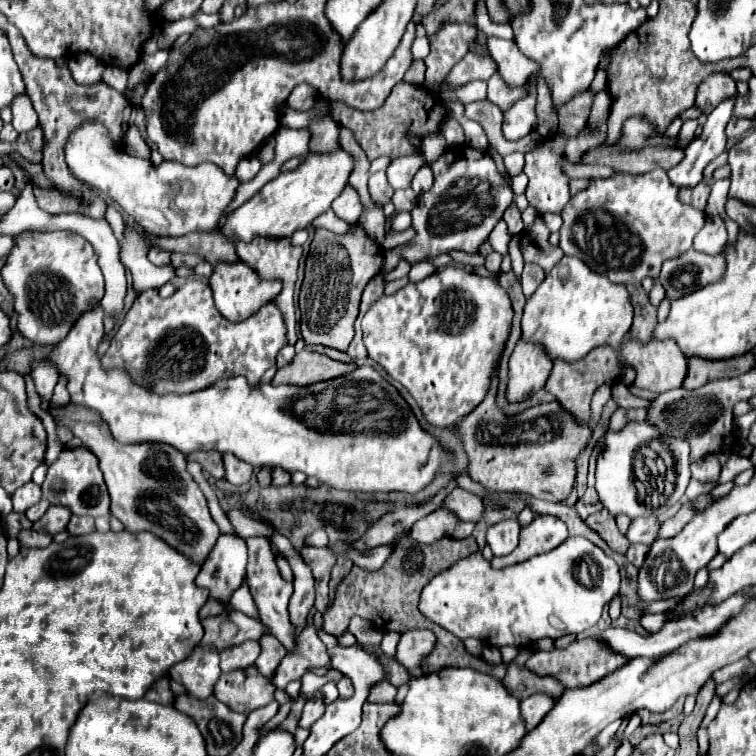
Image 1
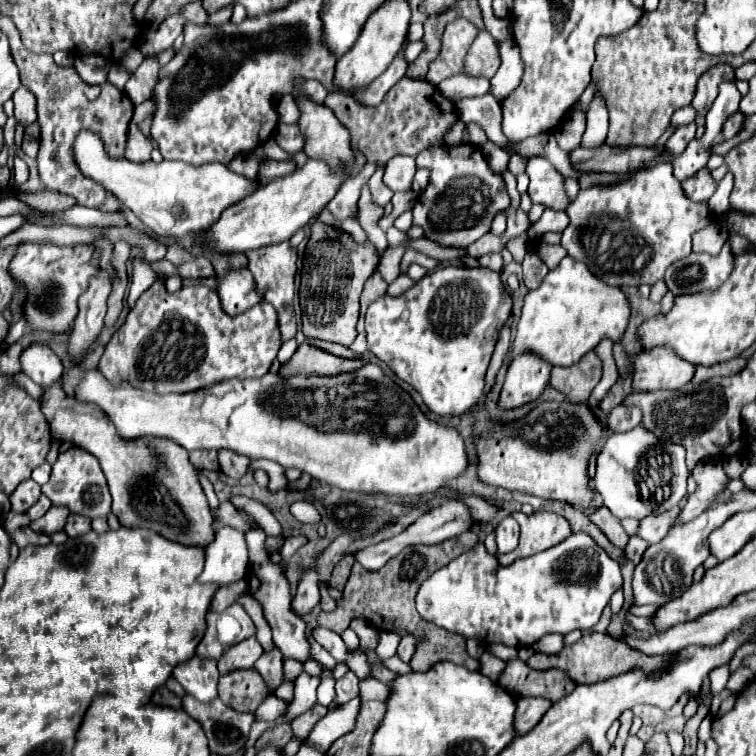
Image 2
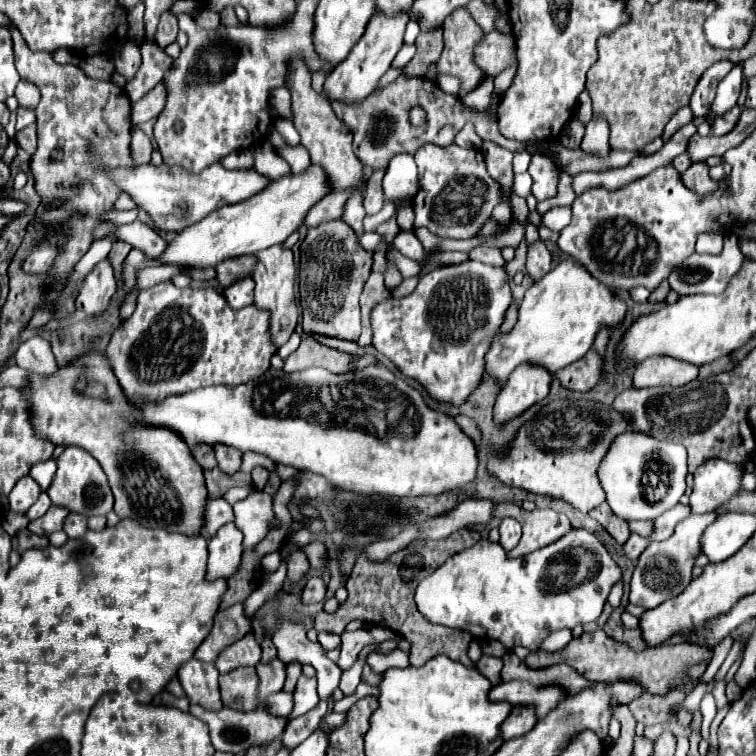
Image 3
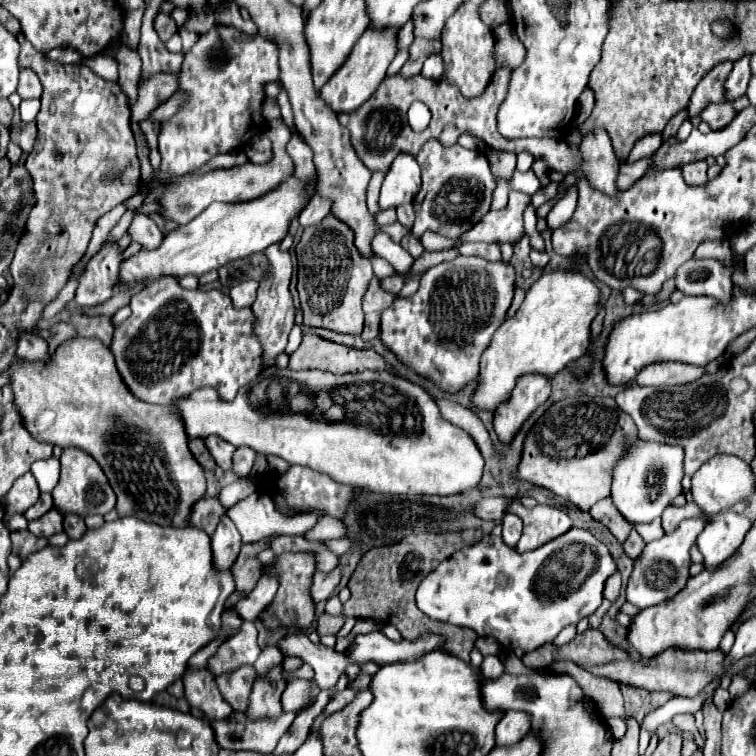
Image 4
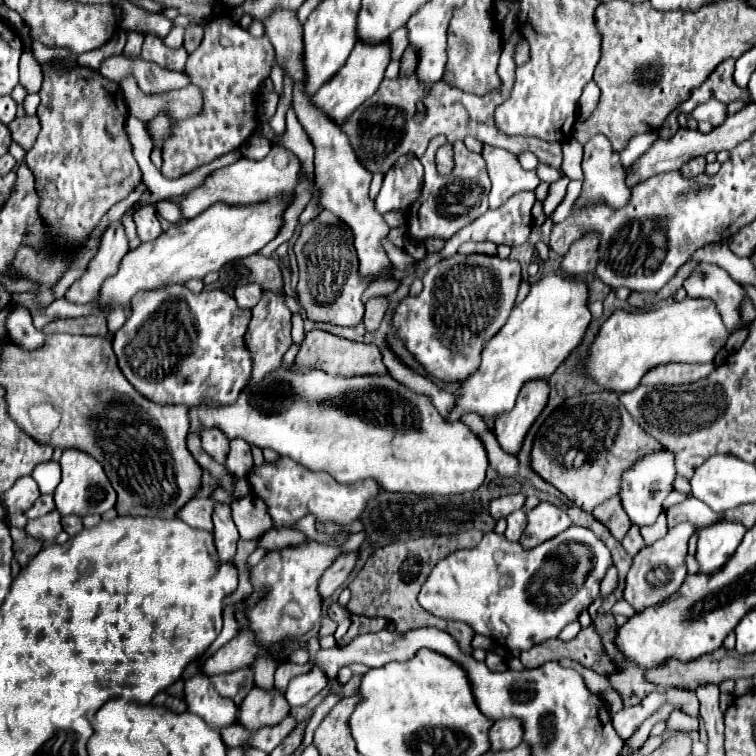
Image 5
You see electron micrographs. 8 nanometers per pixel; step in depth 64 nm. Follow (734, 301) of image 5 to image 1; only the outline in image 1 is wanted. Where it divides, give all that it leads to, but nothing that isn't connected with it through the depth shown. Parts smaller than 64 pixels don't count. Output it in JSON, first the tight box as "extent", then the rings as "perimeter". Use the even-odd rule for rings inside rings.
{"extent":[658,250,724,300],"perimeter":[[[688,250],[680,258],[664,262],[658,282],[666,288],[666,296],[676,300],[696,288],[714,284],[720,280],[720,276],[724,276],[724,268],[724,252],[718,256],[708,256],[696,250]]]}

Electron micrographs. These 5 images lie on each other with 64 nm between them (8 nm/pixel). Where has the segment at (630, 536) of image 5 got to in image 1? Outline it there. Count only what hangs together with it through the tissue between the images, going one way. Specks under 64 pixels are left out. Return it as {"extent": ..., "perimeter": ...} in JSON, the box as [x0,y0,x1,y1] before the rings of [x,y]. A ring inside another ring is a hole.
{"extent":[626,544,648,568],"perimeter":[[[630,544],[628,552],[626,552],[626,558],[628,558],[628,562],[632,562],[636,568],[640,568],[642,562],[644,562],[646,552],[648,552],[648,546],[646,546],[646,544]]]}

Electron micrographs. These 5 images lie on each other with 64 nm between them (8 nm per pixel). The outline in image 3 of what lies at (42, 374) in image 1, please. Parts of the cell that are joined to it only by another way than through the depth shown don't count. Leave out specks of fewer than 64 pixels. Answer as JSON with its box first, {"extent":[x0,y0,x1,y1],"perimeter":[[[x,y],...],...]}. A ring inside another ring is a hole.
{"extent":[14,338,58,374],"perimeter":[[[34,338],[34,342],[22,342],[14,358],[20,368],[34,374],[50,374],[58,368],[56,358],[50,350],[50,342],[44,338]]]}

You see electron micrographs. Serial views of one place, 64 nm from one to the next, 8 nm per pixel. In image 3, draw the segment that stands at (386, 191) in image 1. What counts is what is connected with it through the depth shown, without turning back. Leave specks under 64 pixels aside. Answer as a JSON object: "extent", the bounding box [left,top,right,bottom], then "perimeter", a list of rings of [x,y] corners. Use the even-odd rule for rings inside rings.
{"extent":[364,170,384,214],"perimeter":[[[374,170],[366,182],[364,208],[368,214],[380,212],[380,208],[384,206],[384,202],[382,202],[382,178],[384,178],[384,170]]]}

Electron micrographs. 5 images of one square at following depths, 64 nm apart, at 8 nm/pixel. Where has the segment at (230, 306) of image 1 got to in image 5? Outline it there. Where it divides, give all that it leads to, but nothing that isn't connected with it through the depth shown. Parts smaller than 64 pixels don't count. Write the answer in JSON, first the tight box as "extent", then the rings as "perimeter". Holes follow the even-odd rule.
{"extent":[234,284,264,310],"perimeter":[[[246,284],[246,286],[238,286],[234,290],[234,298],[240,308],[252,310],[260,302],[260,292],[264,292],[264,290],[258,284]]]}

